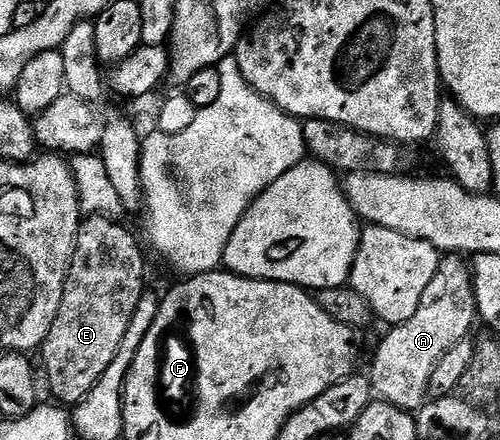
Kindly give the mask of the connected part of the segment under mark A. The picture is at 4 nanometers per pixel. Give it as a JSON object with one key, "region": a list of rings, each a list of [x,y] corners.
{"region":[[[461,256],[442,257],[441,266],[435,274],[435,280],[427,286],[427,292],[411,320],[394,325],[393,330],[377,348],[377,355],[373,358],[373,374],[371,381],[374,391],[384,401],[391,402],[396,406],[410,412],[420,411],[426,402],[430,401],[431,393],[435,386],[437,369],[449,352],[460,342],[470,337],[473,325],[478,325],[479,315],[477,312],[477,291],[473,283],[473,271],[470,263]]]}

